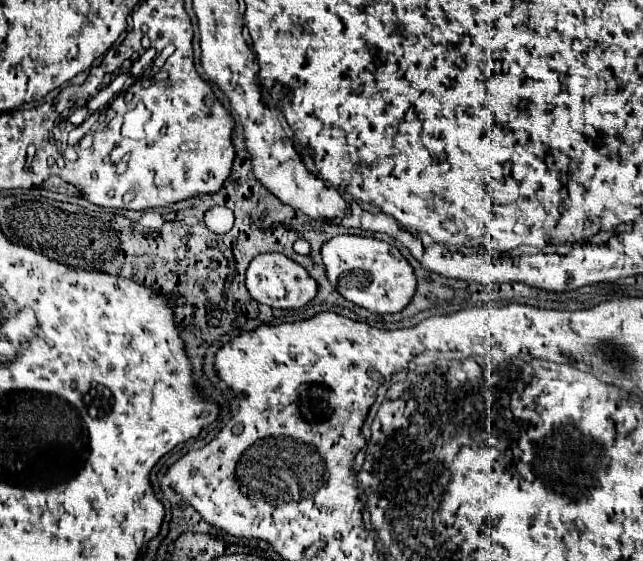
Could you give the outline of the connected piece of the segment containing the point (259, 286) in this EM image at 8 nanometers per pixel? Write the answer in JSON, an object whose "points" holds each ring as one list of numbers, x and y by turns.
{"points":[[266,253,266,255,254,257,246,271,245,285,258,303,264,303,276,309,298,309,308,301,312,301,316,295,316,281,306,273,304,267,284,257,282,253]]}

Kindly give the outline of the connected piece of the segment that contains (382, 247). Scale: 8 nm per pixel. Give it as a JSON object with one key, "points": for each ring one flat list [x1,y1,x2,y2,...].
{"points":[[338,235,322,245,322,261,332,287,350,303,364,307,372,313,398,313,402,311,416,291,416,277,410,263,402,253,374,237]]}

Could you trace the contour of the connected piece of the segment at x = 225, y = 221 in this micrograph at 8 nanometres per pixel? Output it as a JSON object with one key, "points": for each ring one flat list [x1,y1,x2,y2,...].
{"points":[[214,205,204,213,204,223,212,233,228,233,234,225,234,213,228,207,222,205]]}

